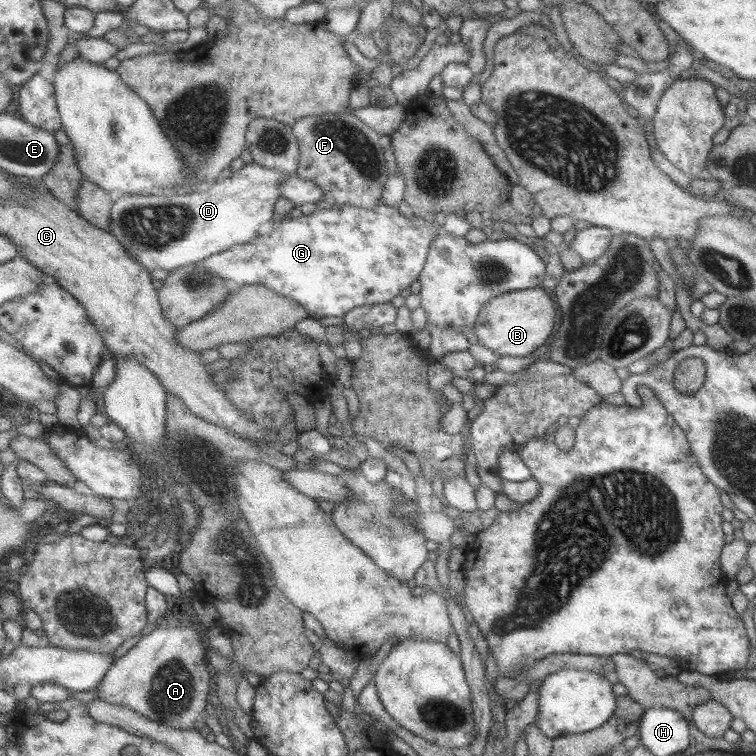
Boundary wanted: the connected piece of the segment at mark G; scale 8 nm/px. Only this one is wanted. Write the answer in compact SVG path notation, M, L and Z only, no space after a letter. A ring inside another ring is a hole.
M383 201L373 210L345 204L329 210L317 209L300 218L274 222L274 226L262 231L255 242L236 244L198 265L223 279L239 282L240 287L265 286L271 292L299 302L311 314L344 317L358 306L391 302L413 282L420 281L431 242L442 233L442 229L430 218L423 220L414 214L407 219L399 214L397 207L389 207Z

